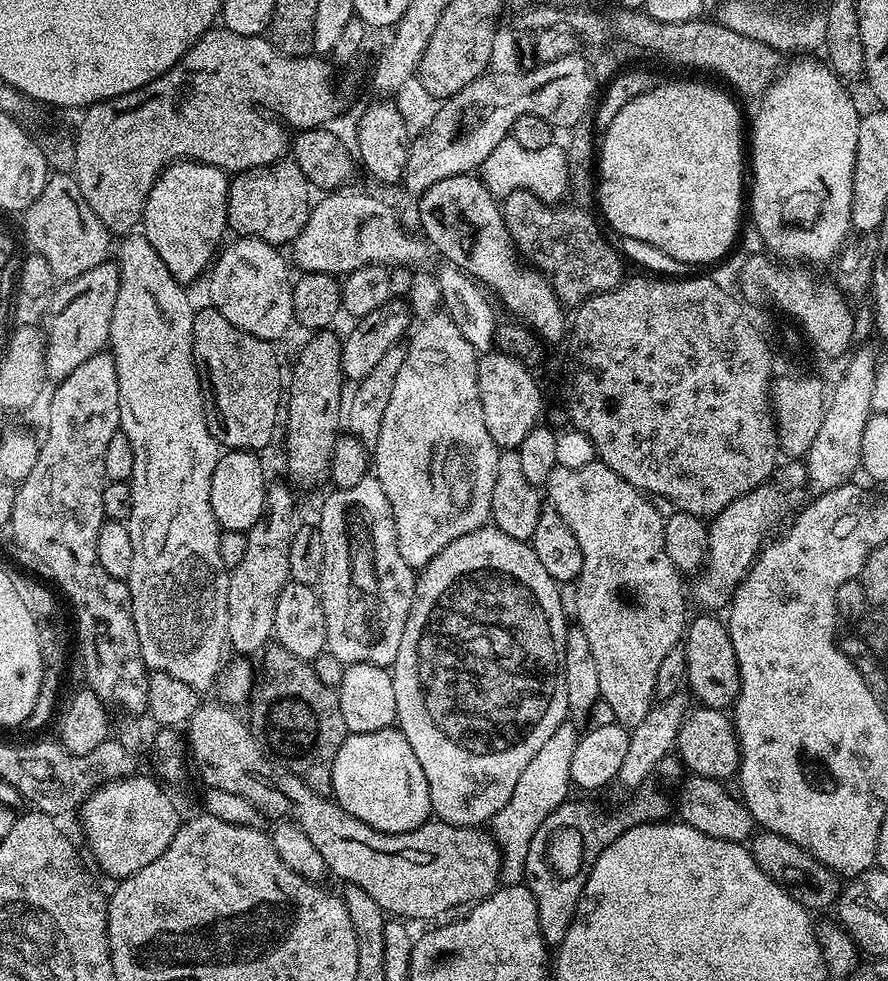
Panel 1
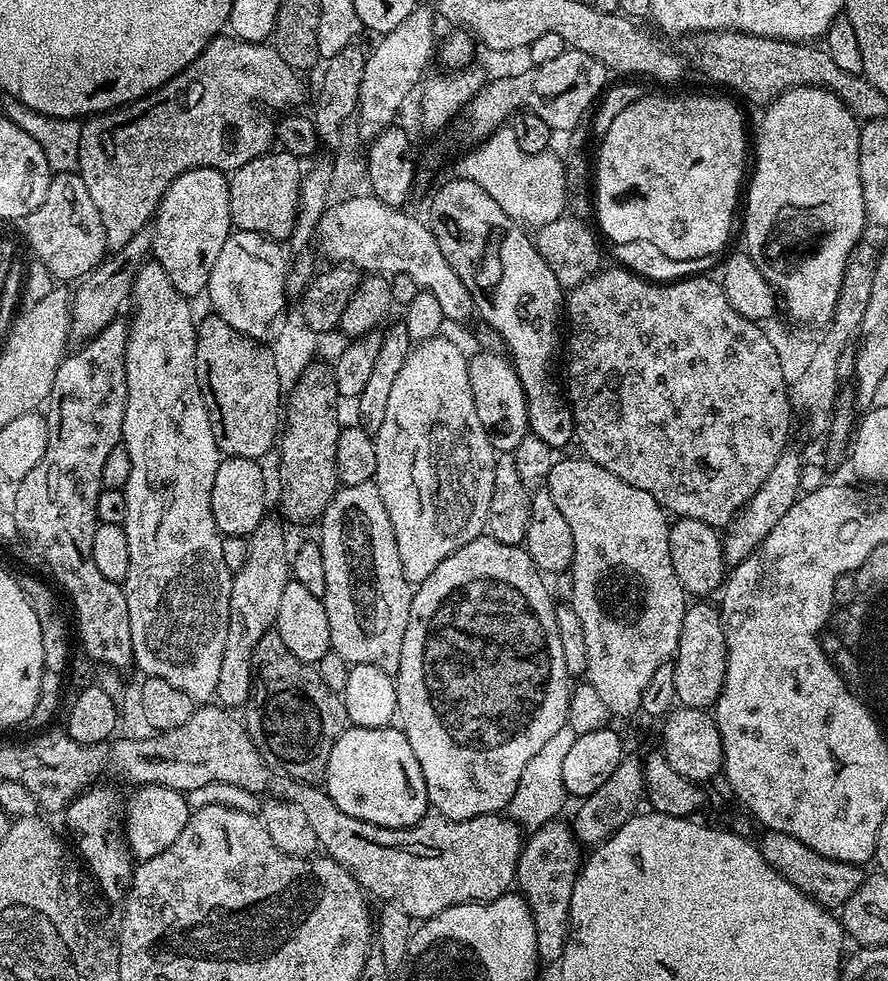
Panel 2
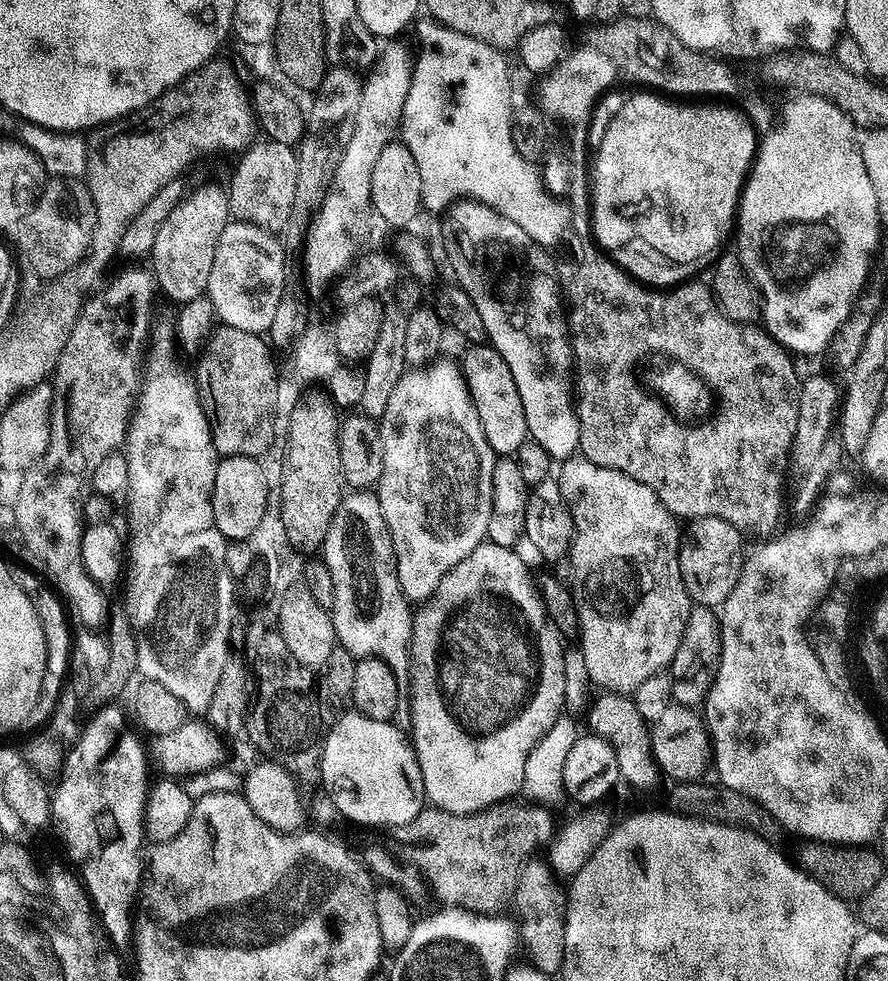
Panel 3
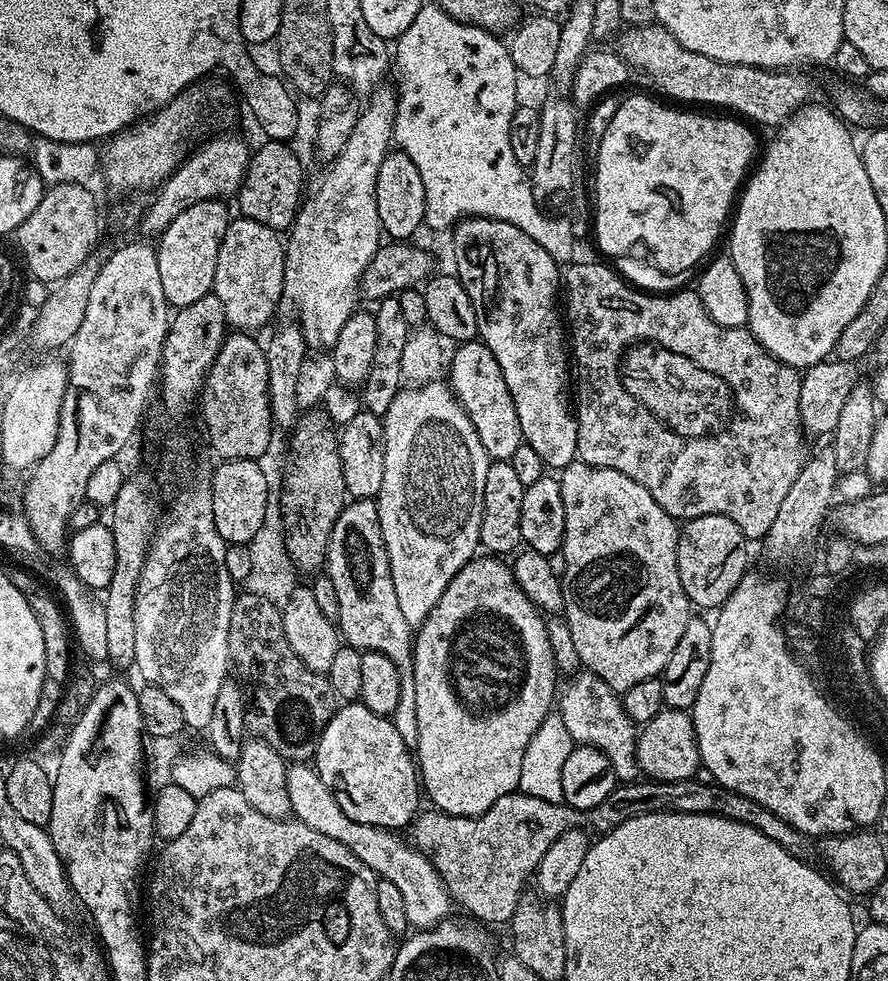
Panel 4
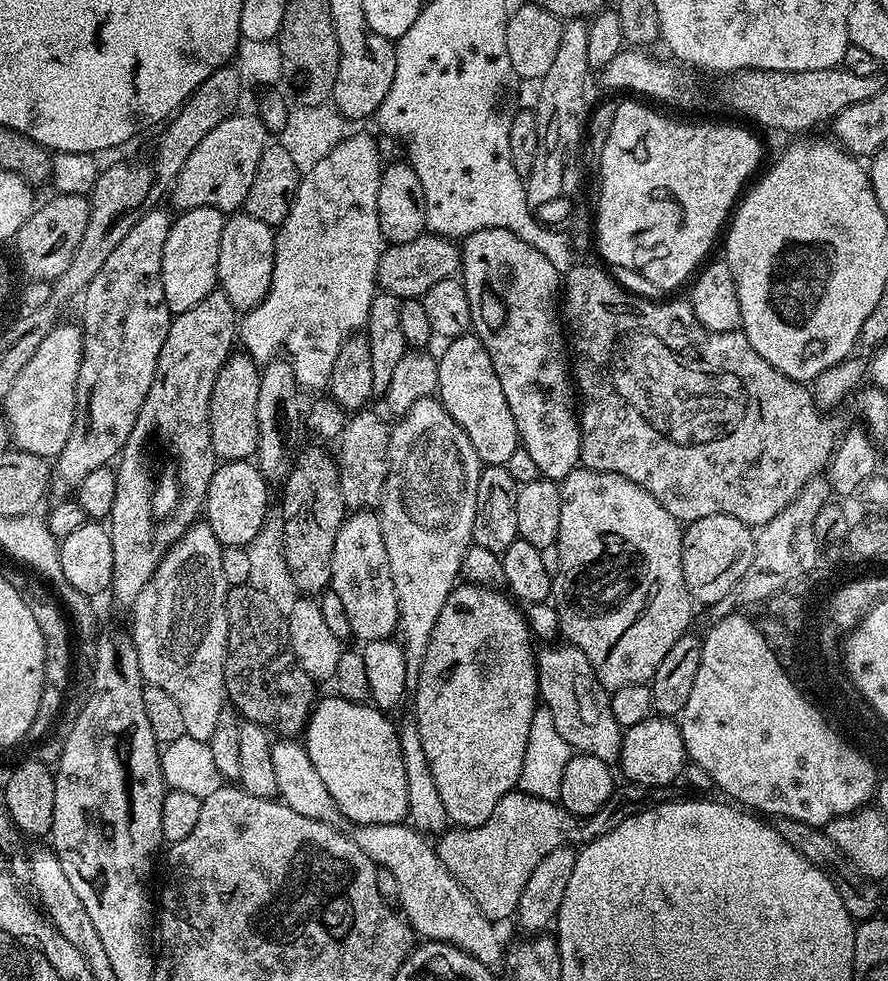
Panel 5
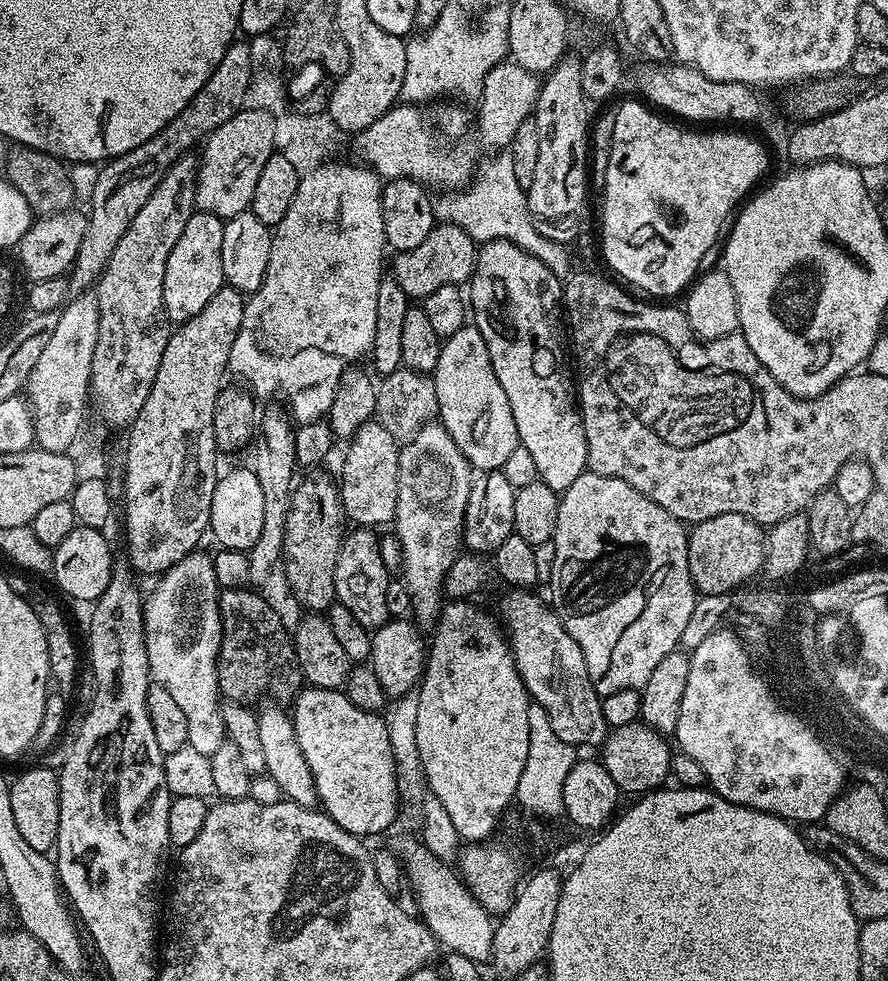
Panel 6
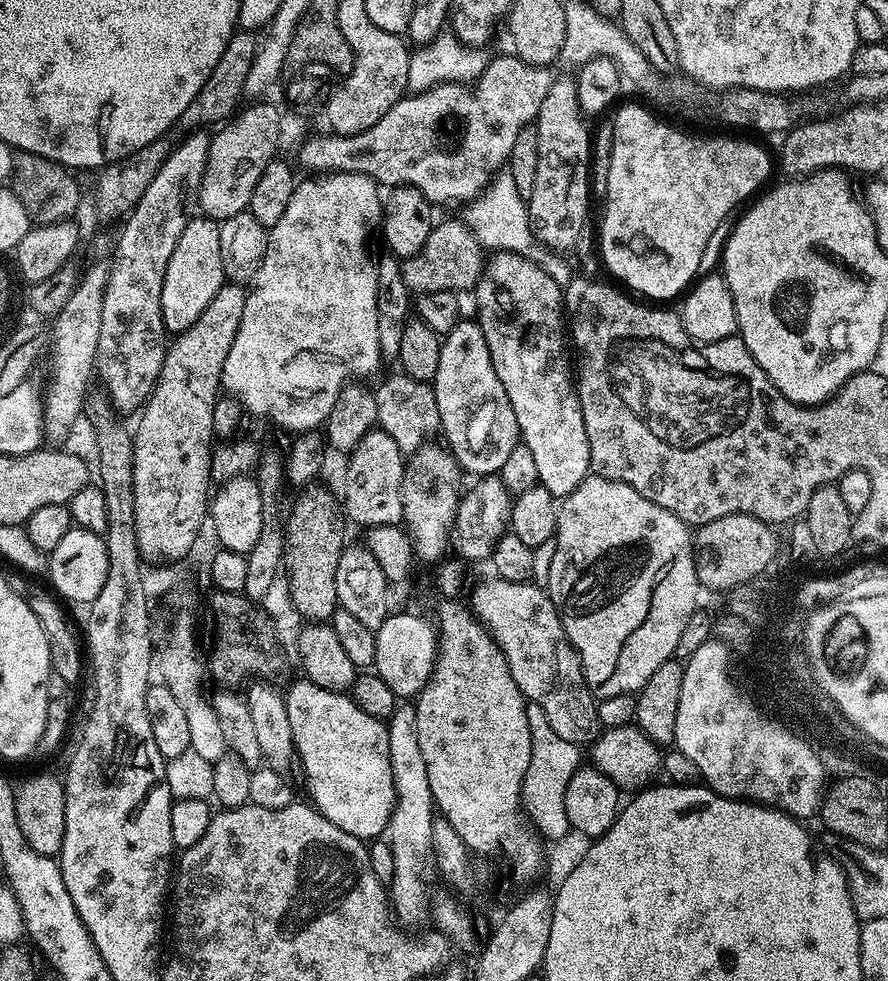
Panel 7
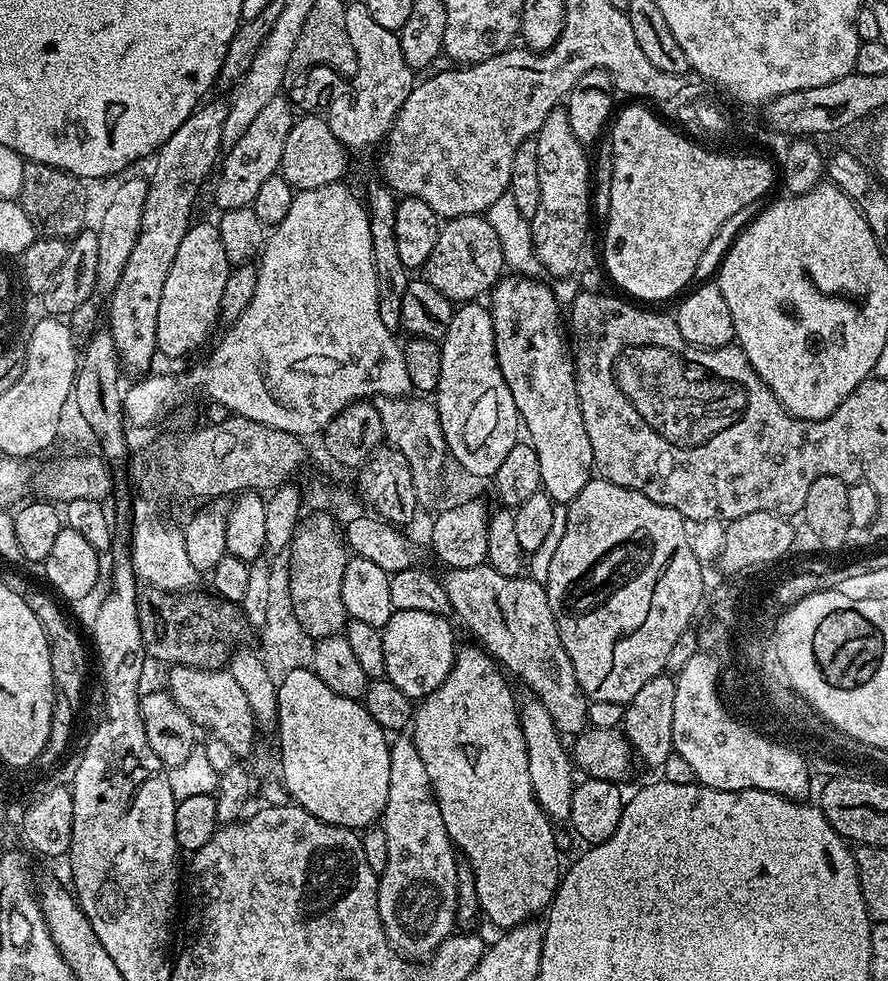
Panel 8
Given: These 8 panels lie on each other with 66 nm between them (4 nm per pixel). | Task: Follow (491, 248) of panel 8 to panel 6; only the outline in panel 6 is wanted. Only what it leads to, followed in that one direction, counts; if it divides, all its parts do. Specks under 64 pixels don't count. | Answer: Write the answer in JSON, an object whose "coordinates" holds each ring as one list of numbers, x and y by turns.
{"coordinates":[[440,222,430,230,430,234,426,234,426,242,422,242,422,246,395,253,396,261,392,264,390,276,398,282,398,286,402,286,409,298,425,298,442,286,467,285,471,281,472,271,476,268,477,251,477,241,472,240,462,229]]}

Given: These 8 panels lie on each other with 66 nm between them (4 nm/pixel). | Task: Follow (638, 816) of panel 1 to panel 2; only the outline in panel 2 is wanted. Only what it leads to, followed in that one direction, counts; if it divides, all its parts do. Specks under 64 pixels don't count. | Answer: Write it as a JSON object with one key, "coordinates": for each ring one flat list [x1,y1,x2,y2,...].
{"coordinates":[[553,818,531,833,532,836,523,841,515,883,519,895,530,906,534,918,534,934,538,942,538,954,541,961,559,962,568,941,568,915,570,914,570,898,574,894,576,875,582,867,581,845,575,832,563,819]]}

